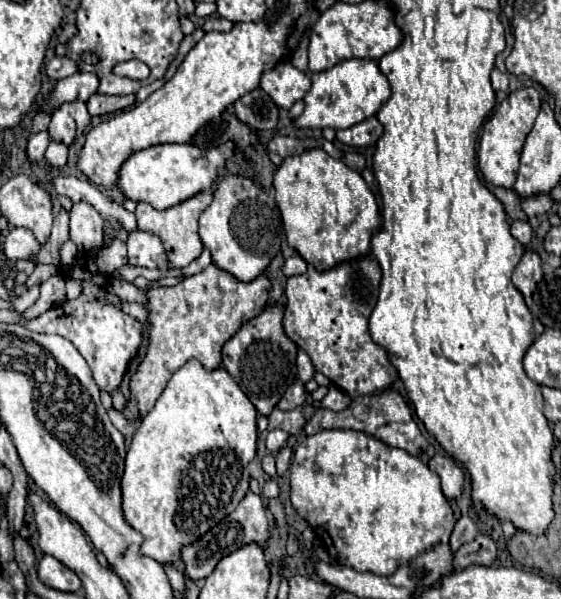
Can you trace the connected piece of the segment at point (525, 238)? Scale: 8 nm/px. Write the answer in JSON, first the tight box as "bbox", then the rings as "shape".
{"bbox":[511,221,533,245],"shape":[[[513,221],[511,223],[511,235],[521,243],[521,245],[529,245],[531,243],[531,237],[533,237],[533,231],[529,227],[527,221]]]}

